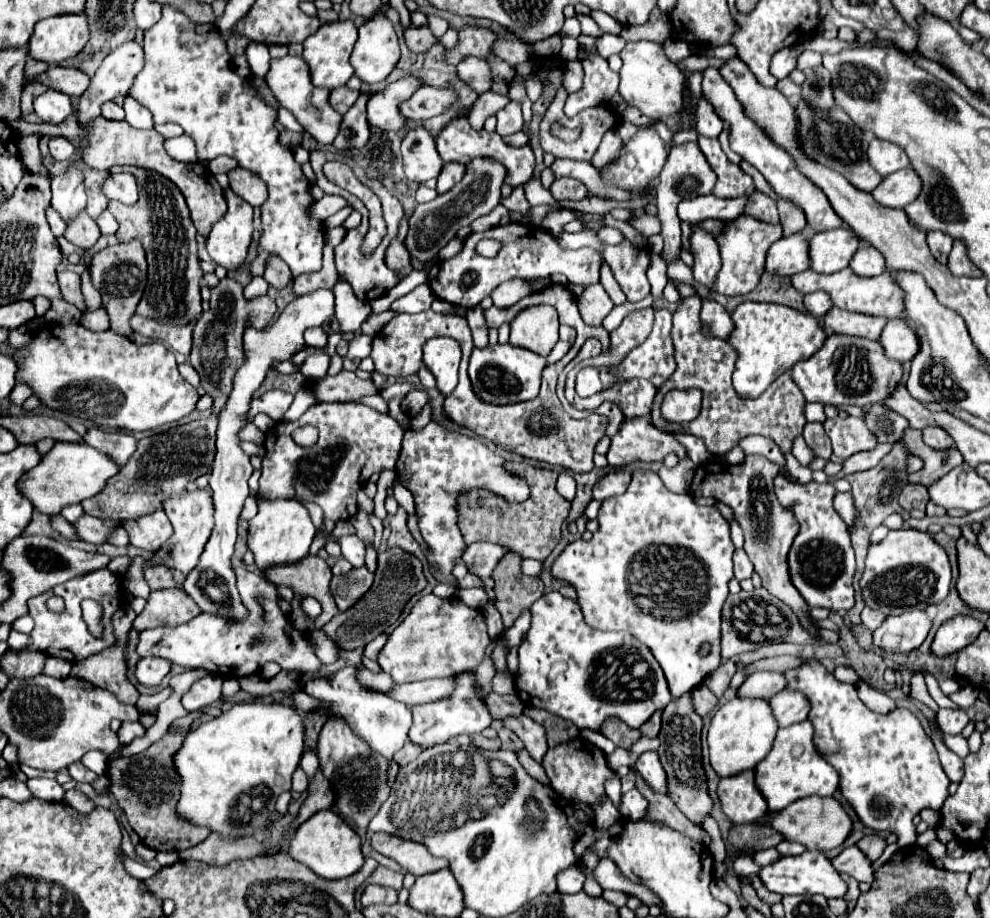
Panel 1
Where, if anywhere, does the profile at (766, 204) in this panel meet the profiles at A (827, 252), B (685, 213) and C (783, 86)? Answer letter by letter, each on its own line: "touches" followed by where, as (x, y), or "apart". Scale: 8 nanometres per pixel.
A: apart
B: touches (745, 204)
C: apart

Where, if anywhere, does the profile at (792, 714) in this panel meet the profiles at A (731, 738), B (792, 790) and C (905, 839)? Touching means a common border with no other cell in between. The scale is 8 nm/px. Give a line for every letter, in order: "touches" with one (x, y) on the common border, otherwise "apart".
A: touches (772, 714)
B: touches (792, 724)
C: touches (805, 698)

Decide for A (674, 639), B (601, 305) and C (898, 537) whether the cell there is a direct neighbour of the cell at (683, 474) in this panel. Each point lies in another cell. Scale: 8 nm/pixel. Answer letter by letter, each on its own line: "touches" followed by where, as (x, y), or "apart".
A: touches (668, 488)
B: apart
C: apart

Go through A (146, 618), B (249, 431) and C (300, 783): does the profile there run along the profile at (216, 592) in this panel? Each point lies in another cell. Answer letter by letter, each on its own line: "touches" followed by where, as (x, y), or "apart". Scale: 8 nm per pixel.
A: touches (192, 599)
B: touches (239, 431)
C: apart

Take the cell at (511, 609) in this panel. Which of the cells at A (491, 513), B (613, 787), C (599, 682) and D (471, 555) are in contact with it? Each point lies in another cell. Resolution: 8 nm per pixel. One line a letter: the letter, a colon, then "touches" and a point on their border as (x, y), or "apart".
A: touches (516, 553)
B: apart
C: touches (535, 601)
D: touches (498, 562)

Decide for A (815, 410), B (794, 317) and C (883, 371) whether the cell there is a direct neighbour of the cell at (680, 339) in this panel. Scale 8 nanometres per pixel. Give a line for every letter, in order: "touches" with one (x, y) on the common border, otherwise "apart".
A: touches (804, 412)
B: touches (733, 371)
C: touches (798, 387)

